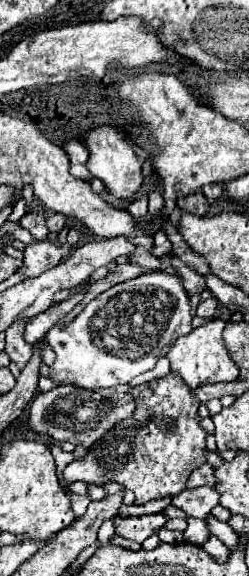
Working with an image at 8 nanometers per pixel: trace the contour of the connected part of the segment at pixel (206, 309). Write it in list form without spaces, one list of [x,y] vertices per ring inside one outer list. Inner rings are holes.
[[[210,297],[210,299],[202,301],[202,303],[196,307],[196,315],[202,317],[202,319],[210,319],[210,317],[214,317],[216,307],[218,307],[218,301],[216,301],[214,297]]]

